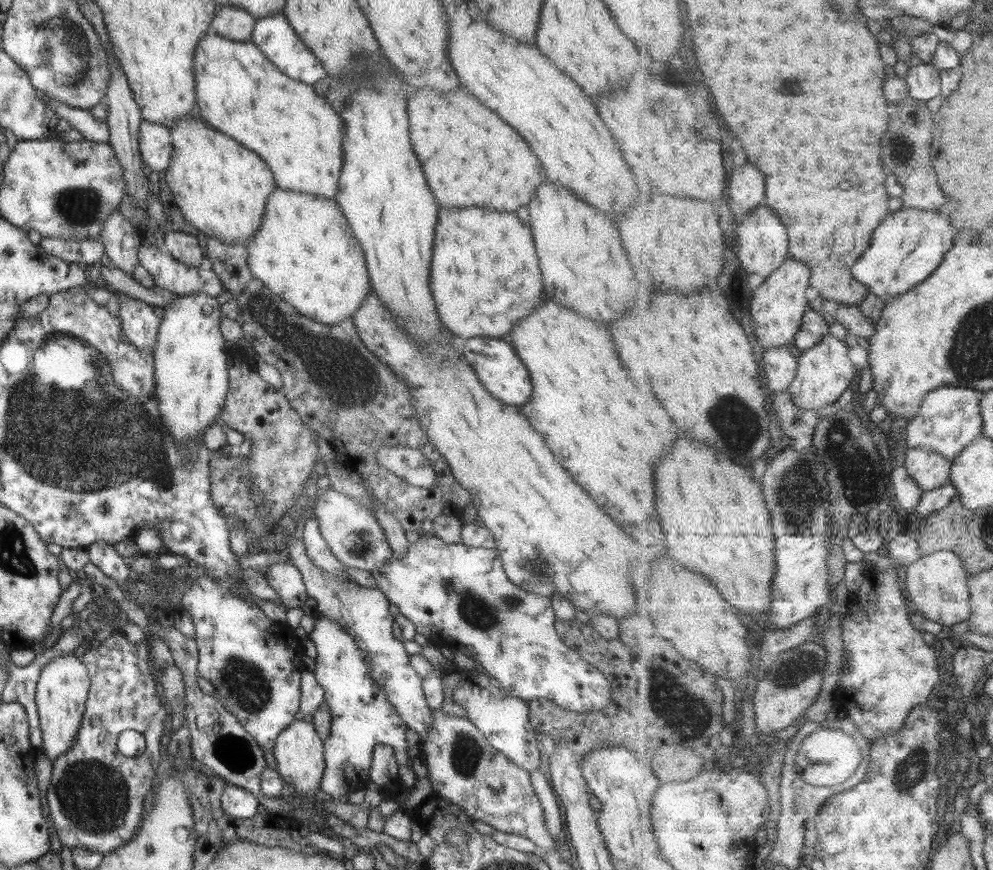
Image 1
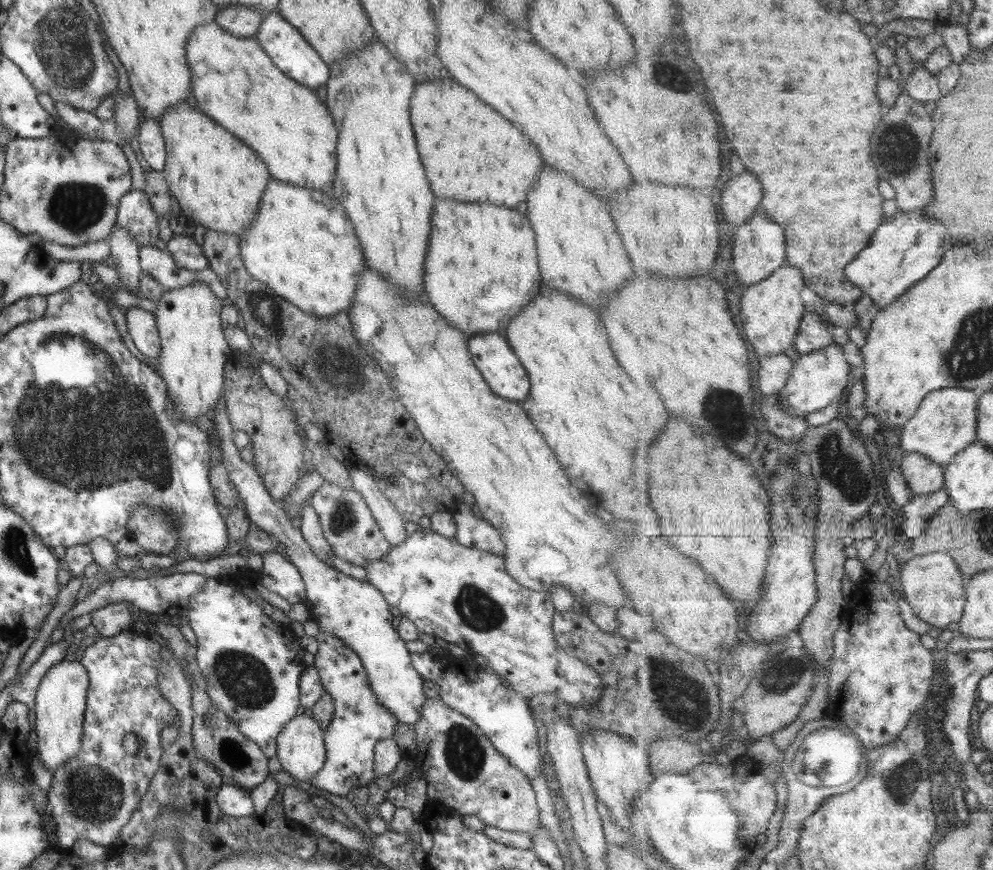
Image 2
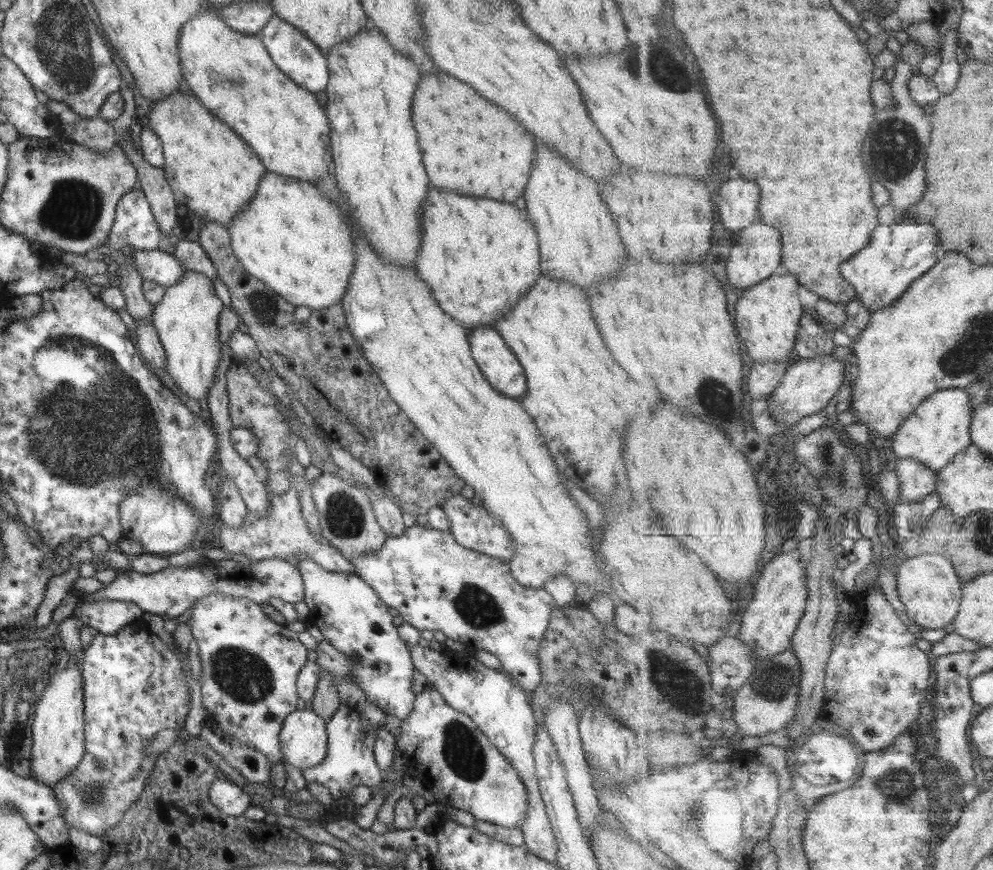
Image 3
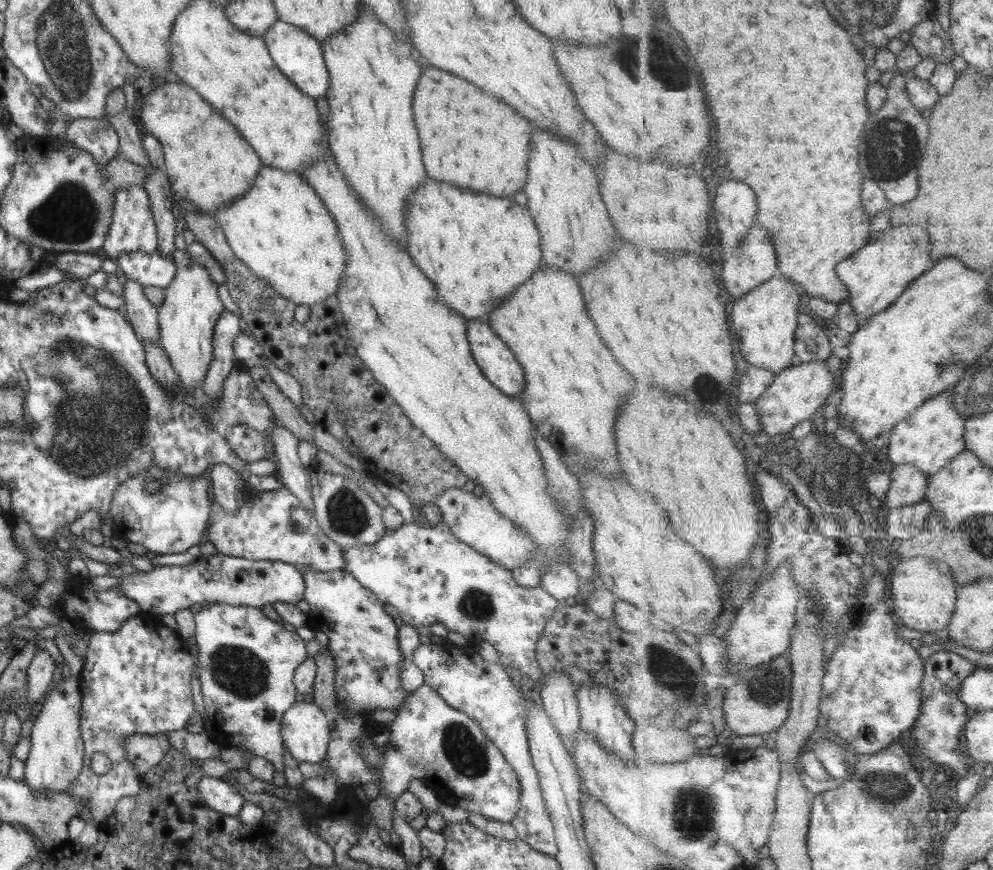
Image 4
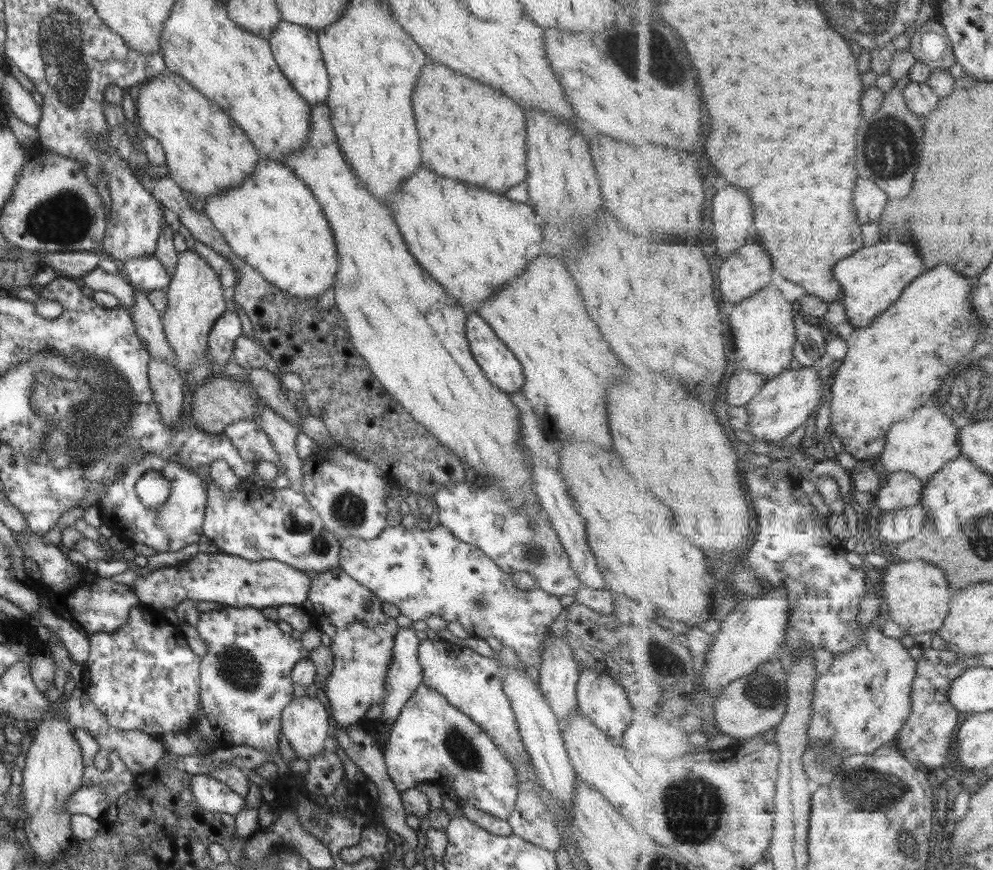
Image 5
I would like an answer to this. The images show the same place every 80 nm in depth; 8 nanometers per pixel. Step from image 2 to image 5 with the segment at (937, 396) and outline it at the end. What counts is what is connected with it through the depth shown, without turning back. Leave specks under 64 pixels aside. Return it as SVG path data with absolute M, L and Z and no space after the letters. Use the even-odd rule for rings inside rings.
M934 400L916 410L910 418L896 422L892 426L887 434L888 441L885 450L879 456L879 460L889 474L906 470L912 472L926 484L948 462L962 455L960 430L961 428L950 420L949 415L945 414L944 410L940 408L940 402Z

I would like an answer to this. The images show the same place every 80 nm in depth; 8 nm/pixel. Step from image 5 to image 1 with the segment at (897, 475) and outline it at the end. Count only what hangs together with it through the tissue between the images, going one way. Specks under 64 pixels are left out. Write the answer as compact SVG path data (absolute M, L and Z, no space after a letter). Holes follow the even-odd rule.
M909 448L903 466L923 490L929 491L950 483L953 460L940 452Z

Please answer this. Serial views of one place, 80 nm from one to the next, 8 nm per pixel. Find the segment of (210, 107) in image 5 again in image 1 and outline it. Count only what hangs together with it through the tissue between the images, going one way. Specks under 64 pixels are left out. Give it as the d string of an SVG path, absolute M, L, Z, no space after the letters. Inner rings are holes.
M196 113L177 118L177 122L167 130L169 130L173 150L164 170L164 179L184 219L193 228L203 232L206 237L209 236L227 244L239 243L246 248L263 218L267 195L276 186L269 167L257 157L257 154L253 154L237 144L233 138L217 132L207 123L202 122Z

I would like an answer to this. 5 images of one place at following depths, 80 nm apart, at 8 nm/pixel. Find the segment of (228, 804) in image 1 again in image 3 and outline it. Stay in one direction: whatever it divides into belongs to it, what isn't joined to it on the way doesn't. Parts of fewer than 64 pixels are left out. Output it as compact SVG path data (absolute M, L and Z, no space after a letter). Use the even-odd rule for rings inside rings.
M225 777L213 779L213 782L209 783L207 794L210 803L227 816L242 815L251 804L250 796L241 791L240 785Z

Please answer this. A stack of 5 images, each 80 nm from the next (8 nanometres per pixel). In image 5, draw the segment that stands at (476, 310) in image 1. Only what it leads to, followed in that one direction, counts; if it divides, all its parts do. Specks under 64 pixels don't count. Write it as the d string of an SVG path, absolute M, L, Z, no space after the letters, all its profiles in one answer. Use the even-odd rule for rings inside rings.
M423 166L400 182L388 199L387 208L408 251L447 294L461 302L467 314L539 254L542 234L527 202L510 201L503 194L437 176Z

